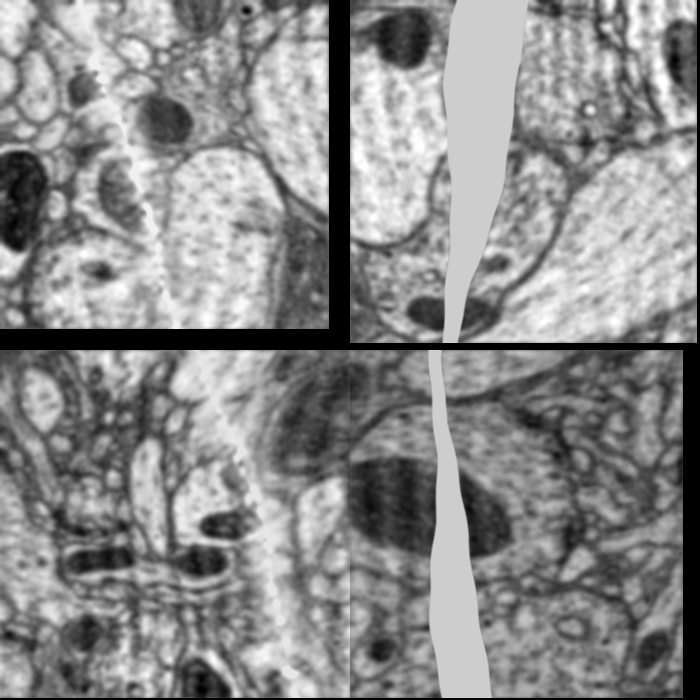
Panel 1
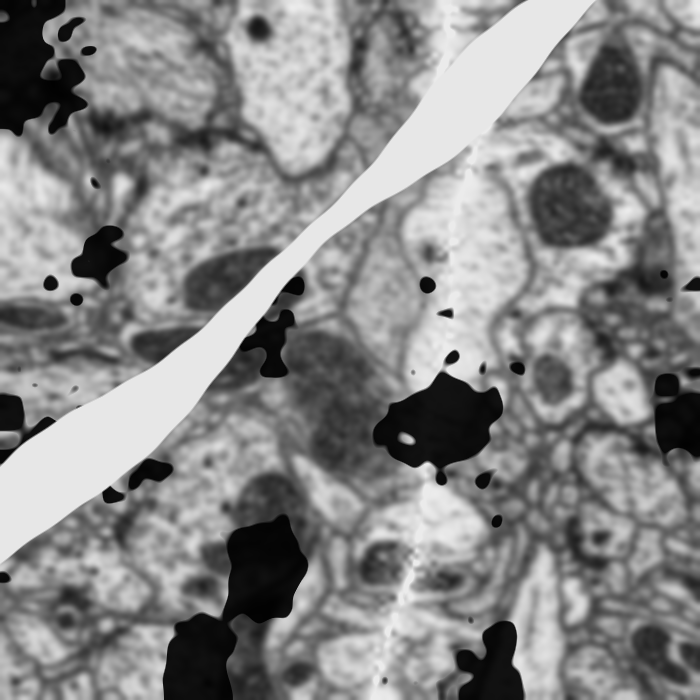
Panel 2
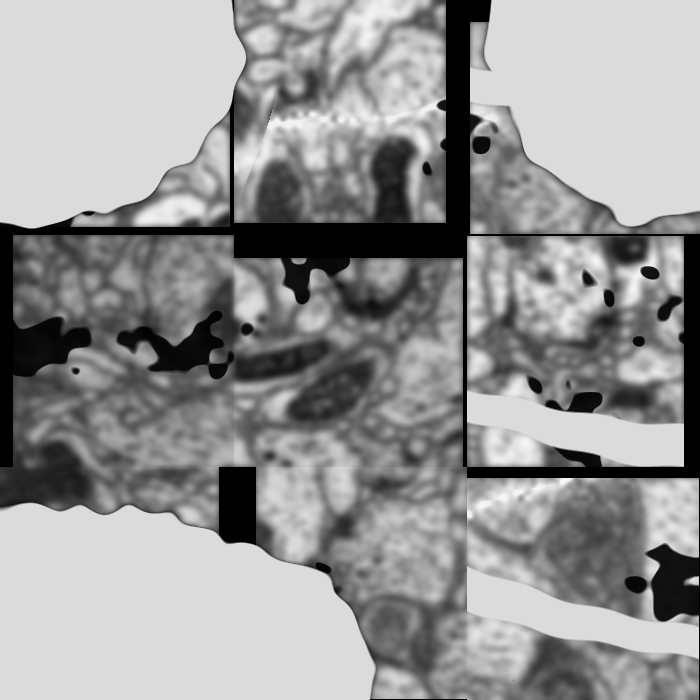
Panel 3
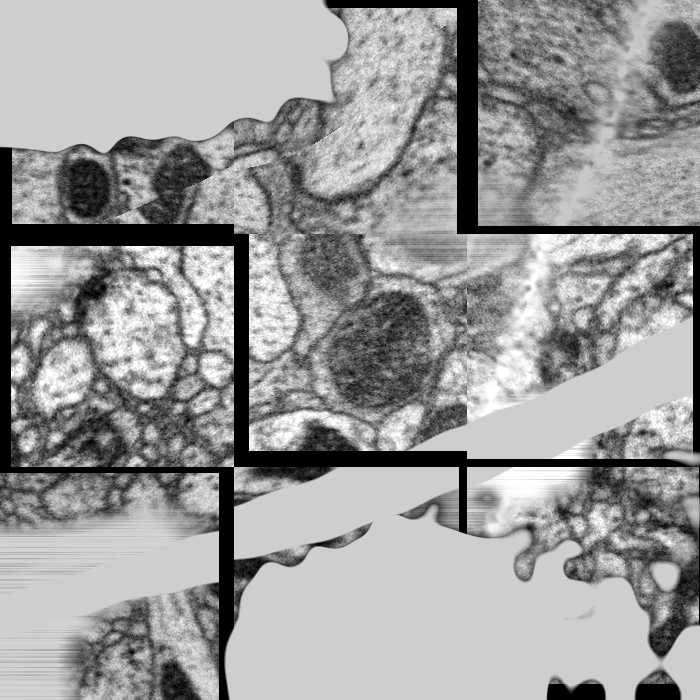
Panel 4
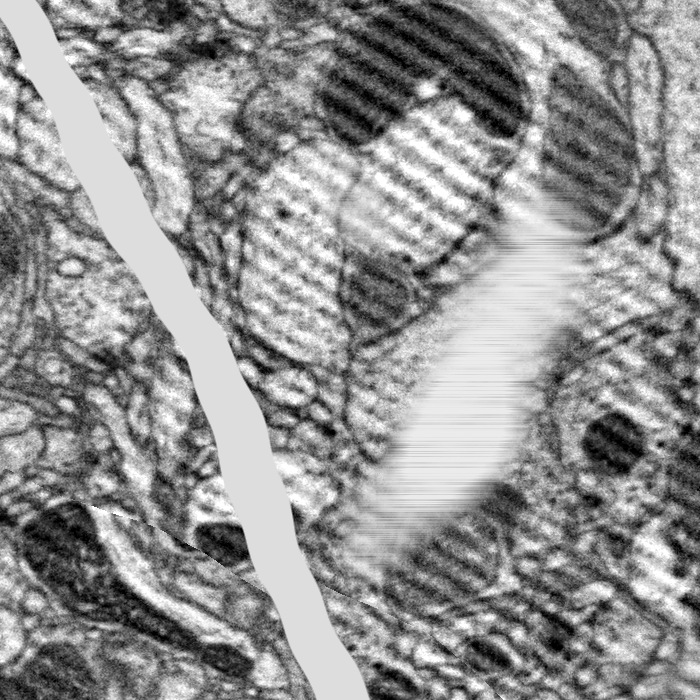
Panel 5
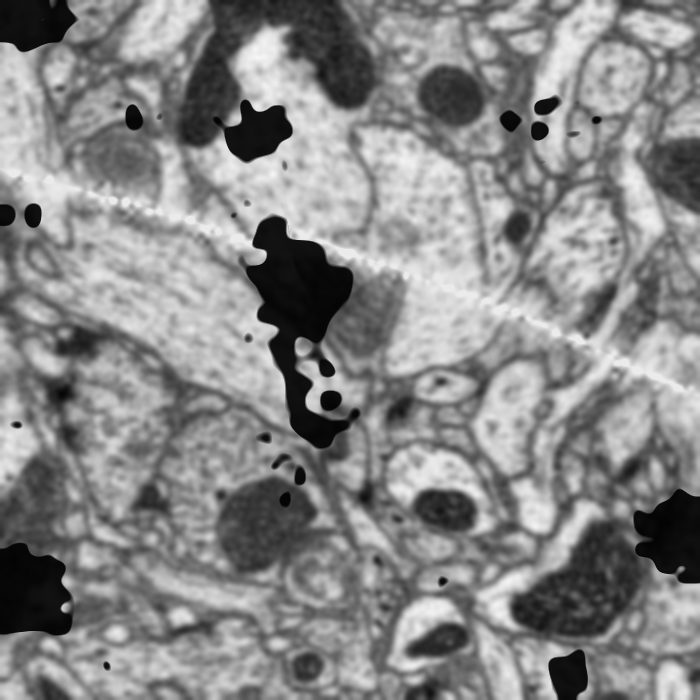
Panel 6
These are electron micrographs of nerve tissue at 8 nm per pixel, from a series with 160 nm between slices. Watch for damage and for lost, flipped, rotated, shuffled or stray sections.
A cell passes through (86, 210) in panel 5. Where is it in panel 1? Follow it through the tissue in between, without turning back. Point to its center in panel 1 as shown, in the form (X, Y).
(37, 99)

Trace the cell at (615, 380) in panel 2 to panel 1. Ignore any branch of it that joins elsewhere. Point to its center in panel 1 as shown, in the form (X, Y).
(41, 399)

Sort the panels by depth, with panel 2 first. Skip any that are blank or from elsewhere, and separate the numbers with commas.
2, 4, 1, 3, 6, 5

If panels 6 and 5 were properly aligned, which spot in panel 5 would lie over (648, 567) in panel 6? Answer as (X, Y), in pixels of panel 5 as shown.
(23, 552)

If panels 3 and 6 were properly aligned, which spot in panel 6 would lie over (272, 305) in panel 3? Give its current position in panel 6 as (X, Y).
(490, 501)

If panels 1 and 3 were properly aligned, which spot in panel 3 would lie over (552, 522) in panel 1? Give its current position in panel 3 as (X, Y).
(162, 323)

